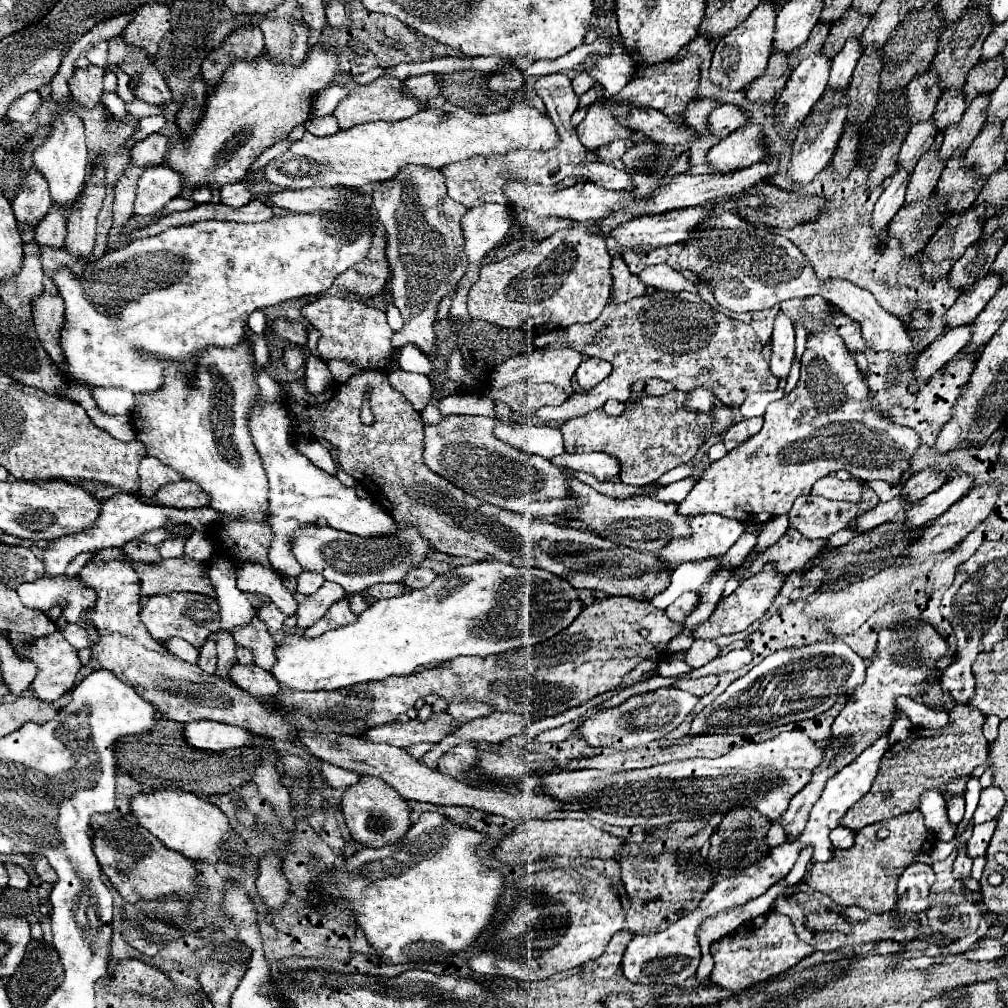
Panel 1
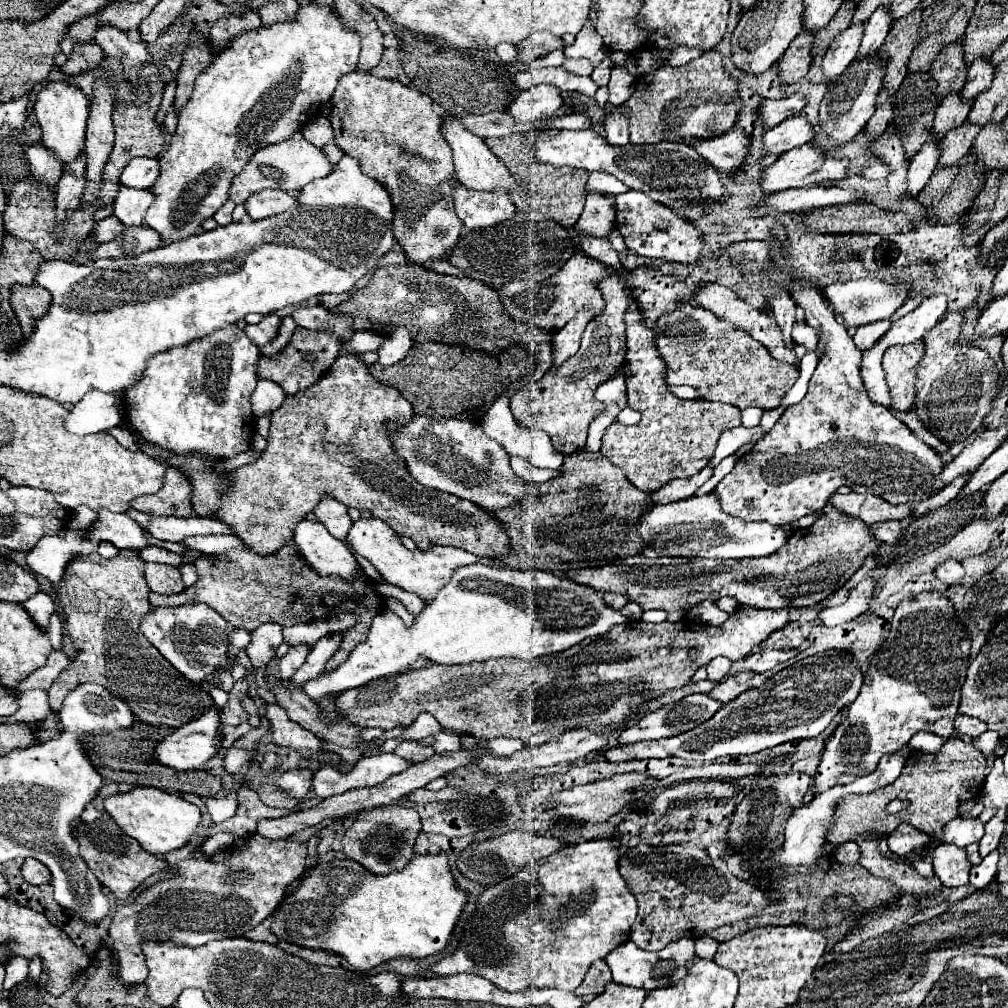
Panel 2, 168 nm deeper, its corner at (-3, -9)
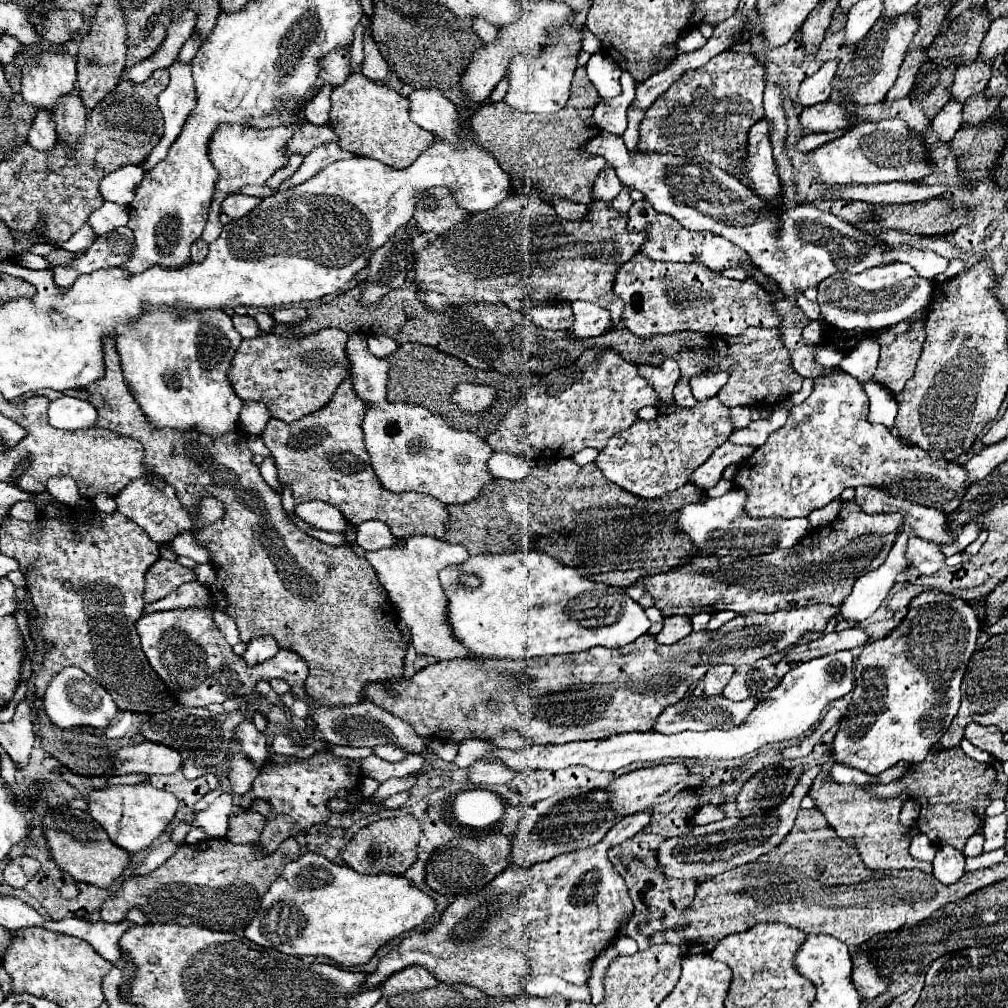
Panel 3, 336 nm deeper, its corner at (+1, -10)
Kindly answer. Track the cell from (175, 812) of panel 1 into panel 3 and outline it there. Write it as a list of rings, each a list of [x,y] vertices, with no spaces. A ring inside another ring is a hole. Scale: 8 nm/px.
[[[150,783],[140,785],[108,785],[88,795],[88,813],[104,827],[110,841],[128,853],[138,853],[152,845],[152,841],[170,825],[178,809],[178,799]]]

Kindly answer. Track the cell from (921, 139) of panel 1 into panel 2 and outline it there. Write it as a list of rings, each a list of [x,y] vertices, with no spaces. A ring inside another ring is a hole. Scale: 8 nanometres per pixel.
[[[960,94],[946,96],[936,110],[932,132],[930,132],[932,138],[940,142],[950,130],[958,128],[966,120],[966,114],[970,112],[970,108],[972,108],[972,102],[964,102]]]

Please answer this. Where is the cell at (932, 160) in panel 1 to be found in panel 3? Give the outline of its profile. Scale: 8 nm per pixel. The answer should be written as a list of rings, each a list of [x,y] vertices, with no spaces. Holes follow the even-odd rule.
[[[980,91],[972,99],[966,99],[964,123],[978,125],[982,119],[986,119],[988,115],[992,115],[998,109],[1000,101],[1002,101],[1002,97],[988,97],[986,91]]]

